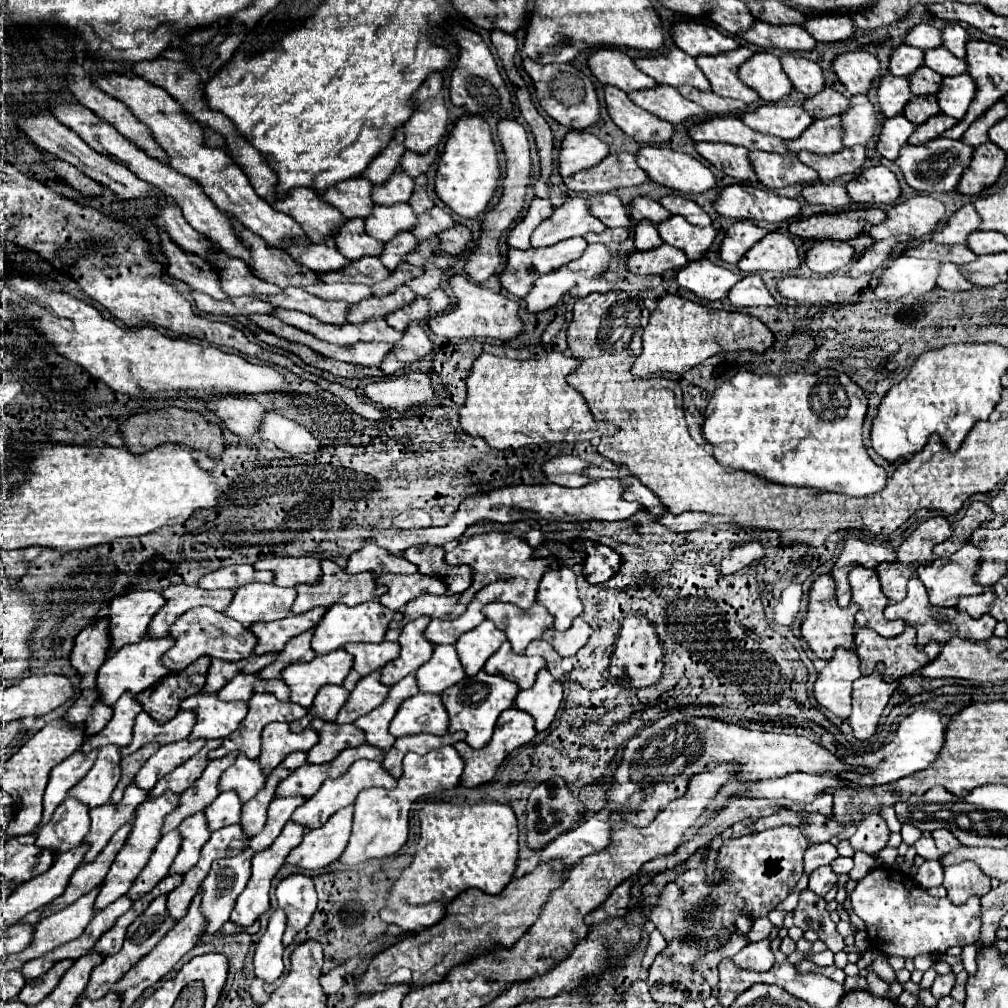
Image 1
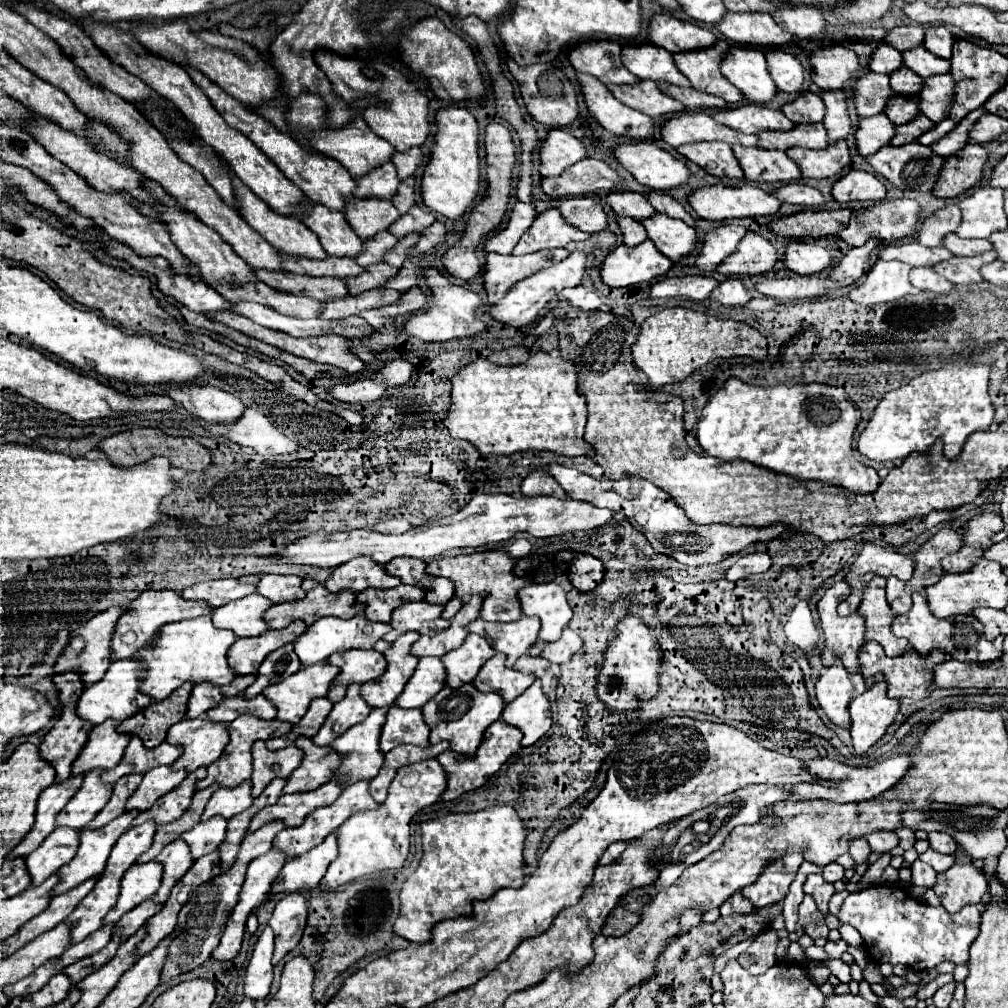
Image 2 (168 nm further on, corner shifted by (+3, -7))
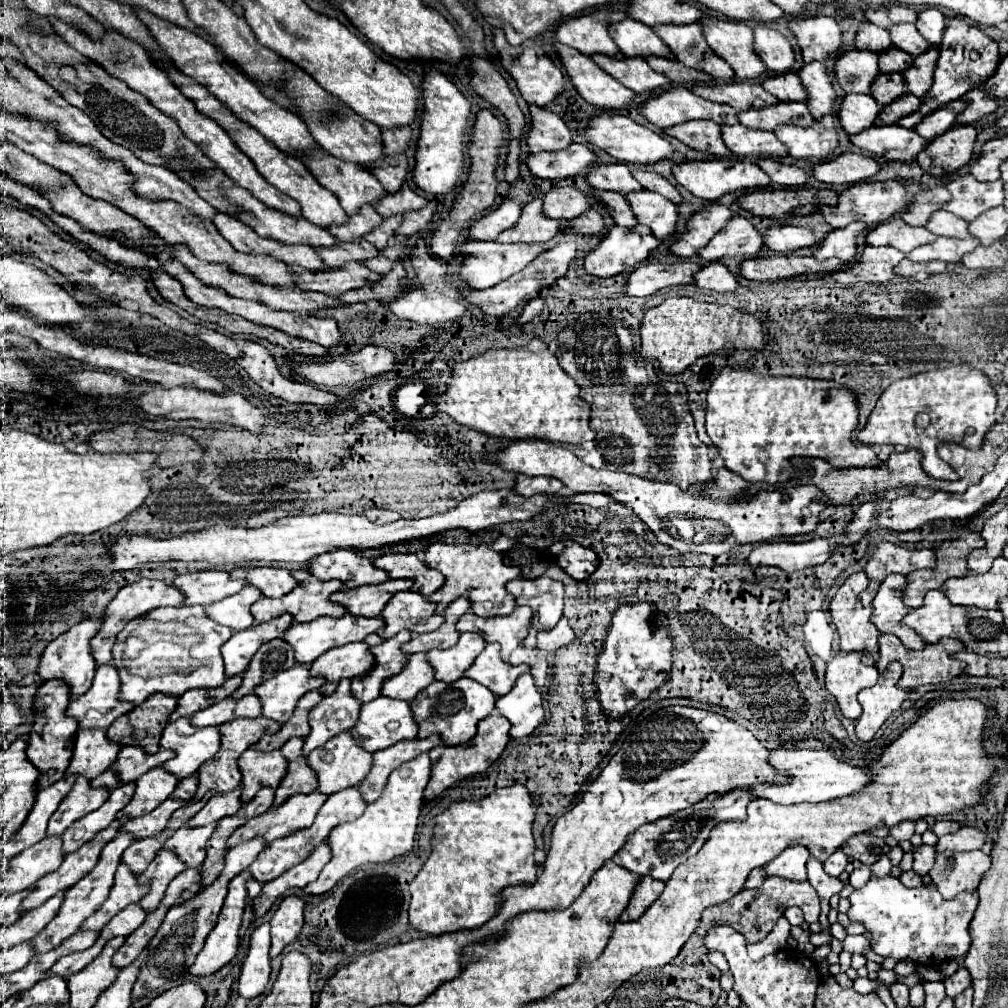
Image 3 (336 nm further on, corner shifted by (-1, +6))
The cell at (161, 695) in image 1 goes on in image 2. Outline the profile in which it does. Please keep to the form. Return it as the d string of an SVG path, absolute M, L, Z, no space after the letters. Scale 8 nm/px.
M185 682L177 690L173 690L165 700L151 702L147 708L139 710L137 714L121 722L117 726L119 732L137 734L147 748L159 746L159 742L165 740L167 730L175 722L179 722L179 718L185 716L191 690L193 690L193 684Z

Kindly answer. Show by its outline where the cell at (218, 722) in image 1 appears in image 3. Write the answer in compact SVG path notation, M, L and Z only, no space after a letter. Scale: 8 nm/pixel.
M181 717L179 721L173 721L165 727L159 745L163 749L175 751L175 757L167 761L163 769L181 781L191 777L219 751L219 731L217 727L195 729L187 717Z

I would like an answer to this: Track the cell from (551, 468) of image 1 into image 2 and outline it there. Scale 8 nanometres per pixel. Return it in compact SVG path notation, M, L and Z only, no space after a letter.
M535 470L531 472L523 484L521 484L523 496L555 496L555 498L567 498L567 492L557 484L557 480L547 470Z

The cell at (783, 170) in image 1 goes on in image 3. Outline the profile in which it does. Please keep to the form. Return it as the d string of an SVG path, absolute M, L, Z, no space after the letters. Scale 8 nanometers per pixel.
M723 125L721 127L723 143L731 153L737 157L747 159L761 159L761 157L785 157L787 147L775 137L773 131L763 129L749 129L743 125Z

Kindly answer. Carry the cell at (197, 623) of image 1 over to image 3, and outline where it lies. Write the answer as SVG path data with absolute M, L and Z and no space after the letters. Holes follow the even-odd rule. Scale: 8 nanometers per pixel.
M195 605L195 607L157 607L157 609L151 609L149 613L145 613L143 617L139 617L137 623L139 623L137 631L131 631L131 633L135 633L135 637L131 635L131 639L129 639L123 629L113 645L113 665L119 669L119 681L121 681L119 701L129 701L133 705L139 705L153 693L181 697L189 689L213 689L213 687L221 687L225 683L225 673L223 673L225 667L223 667L223 657L221 657L219 649L233 635L233 631L211 621L205 615L205 609L201 605ZM129 641L133 641L131 643L133 655L127 653ZM129 657L145 659L145 663L139 665L135 671L127 671L125 667L121 667L121 659L129 661Z

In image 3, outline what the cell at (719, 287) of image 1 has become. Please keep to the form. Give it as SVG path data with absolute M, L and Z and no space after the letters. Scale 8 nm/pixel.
M679 261L673 265L661 265L661 263L639 265L633 273L629 273L623 293L631 297L649 297L663 287L693 283L693 275L697 271L699 265L693 261Z

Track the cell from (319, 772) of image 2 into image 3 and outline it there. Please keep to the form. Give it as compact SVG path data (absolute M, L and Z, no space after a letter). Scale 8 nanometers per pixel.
M299 737L289 739L281 747L281 755L287 759L287 775L281 779L281 783L277 787L271 809L279 807L281 803L285 803L289 797L293 797L297 793L311 793L317 787L317 777L315 777L313 769L307 765L307 759L303 757L301 747L303 747L303 739L299 739Z

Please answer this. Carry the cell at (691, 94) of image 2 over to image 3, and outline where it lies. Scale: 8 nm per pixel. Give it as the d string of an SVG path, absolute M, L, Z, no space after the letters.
M647 57L645 59L651 69L655 69L657 73L663 73L667 75L673 83L677 85L687 85L687 83L711 83L711 77L699 69L691 69L691 67L685 67L683 63L679 61L671 61L671 59L665 59L665 57Z

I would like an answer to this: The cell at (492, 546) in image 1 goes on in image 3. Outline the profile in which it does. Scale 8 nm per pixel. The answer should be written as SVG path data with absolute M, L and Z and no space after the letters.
M433 543L425 549L423 563L429 569L437 569L443 573L445 583L441 589L437 589L433 595L427 597L427 601L433 601L441 607L447 607L451 601L455 601L461 595L467 595L467 589L477 587L497 587L505 585L507 581L519 577L517 567L509 567L501 561L501 553L493 551L489 545L445 545L445 543Z

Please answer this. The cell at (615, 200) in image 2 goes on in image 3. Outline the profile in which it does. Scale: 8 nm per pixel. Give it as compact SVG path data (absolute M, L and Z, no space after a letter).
M611 163L611 165L595 165L585 173L587 181L595 189L605 189L605 191L619 191L619 193L629 193L629 191L641 191L643 187L631 177L631 171L623 163Z

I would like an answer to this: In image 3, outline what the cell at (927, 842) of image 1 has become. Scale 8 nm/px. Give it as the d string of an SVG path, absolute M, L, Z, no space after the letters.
M961 827L955 833L943 835L935 849L937 851L971 851L971 849L981 849L985 841L987 841L985 831L977 827Z

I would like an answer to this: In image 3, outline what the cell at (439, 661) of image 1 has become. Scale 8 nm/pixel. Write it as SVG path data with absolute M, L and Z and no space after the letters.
M415 653L407 657L407 663L403 667L403 673L391 677L383 689L383 697L391 699L401 699L401 701L411 701L419 691L423 691L427 685L435 681L435 673L431 671L431 665L425 661L425 653Z

